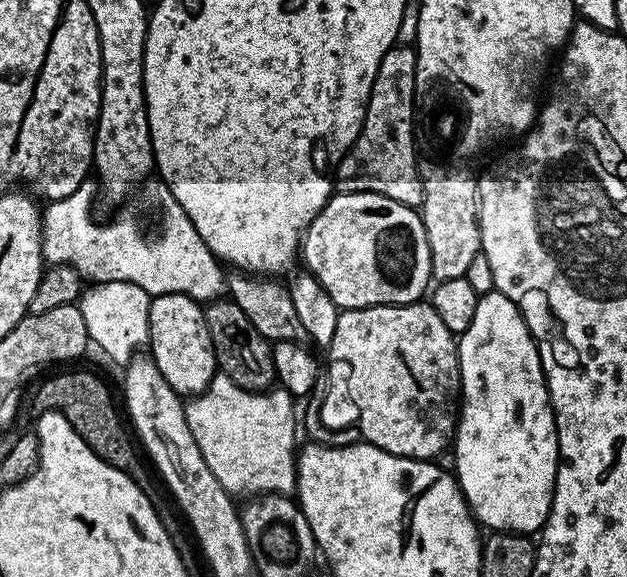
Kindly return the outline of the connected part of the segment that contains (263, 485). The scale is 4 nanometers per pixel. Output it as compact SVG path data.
M222 374L214 377L207 392L193 396L185 403L186 422L190 426L190 434L194 434L194 442L198 442L198 450L202 450L202 458L206 458L206 466L210 466L214 478L218 478L221 486L233 497L256 498L261 494L295 493L298 412L296 414L292 409L292 404L294 404L294 397L289 392L242 390Z

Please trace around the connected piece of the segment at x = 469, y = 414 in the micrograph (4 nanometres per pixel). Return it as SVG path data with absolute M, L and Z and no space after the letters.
M493 290L481 295L478 306L474 310L474 322L470 322L470 326L465 332L459 333L458 347L460 349L461 401L454 437L454 452L456 448L454 475L460 483L468 509L475 516L477 525L483 526L485 529L488 527L488 530L492 532L539 533L548 521L548 515L552 509L552 495L556 489L556 471L560 465L560 447L556 433L556 415L552 413L552 399L548 397L548 383L544 381L544 367L540 361L540 352L536 349L536 339L532 337L532 332L526 326L524 315L518 310L518 306L514 302L510 302L510 298L506 298L506 294Z

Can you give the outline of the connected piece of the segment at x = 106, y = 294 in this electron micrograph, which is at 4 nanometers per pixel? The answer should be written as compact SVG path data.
M102 282L83 289L78 301L82 318L86 318L88 339L119 366L127 365L138 350L148 344L148 308L152 297L134 282Z

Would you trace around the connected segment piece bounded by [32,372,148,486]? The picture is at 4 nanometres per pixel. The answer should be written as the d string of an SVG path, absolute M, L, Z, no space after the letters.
M60 372L60 373L57 374L57 376L52 376L52 377L50 377L49 380L46 381L45 384L42 385L41 388L37 390L37 392L36 392L36 397L33 398L32 404L33 404L34 407L36 407L35 411L36 411L37 413L41 413L41 412L60 412L60 413L66 418L66 422L70 422L70 426L74 426L74 430L77 432L77 434L79 434L80 437L83 438L83 440L86 442L86 446L90 446L90 447L92 448L92 452L94 453L95 456L97 456L98 458L102 458L102 459L103 459L104 461L106 461L106 463L109 464L110 466L114 466L114 467L117 468L118 470L122 470L124 473L126 473L127 476L129 476L129 478L132 479L133 482L135 482L135 484L138 484L138 485L141 485L141 486L147 485L146 482L147 482L147 480L148 480L148 472L147 472L146 469L144 469L145 461L142 459L141 453L138 451L137 445L134 443L133 437L130 435L129 429L126 427L125 421L122 419L122 416L121 416L121 420L122 420L122 421L120 421L120 416L119 416L118 413L116 413L116 404L115 404L114 401L112 401L112 392L111 392L111 390L108 389L107 386L104 385L103 382L100 381L99 378L95 376L94 373L92 373L92 372Z

